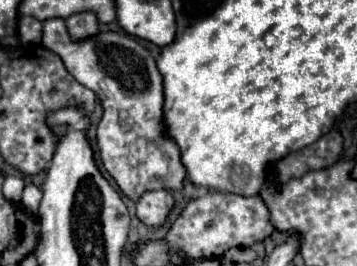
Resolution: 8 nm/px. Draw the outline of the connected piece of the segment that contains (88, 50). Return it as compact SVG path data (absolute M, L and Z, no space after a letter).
M46 19L42 23L42 45L64 61L64 67L68 73L84 87L92 89L98 99L104 105L104 115L98 125L98 147L100 147L100 157L106 167L106 171L114 177L118 183L120 191L136 201L140 195L146 191L154 189L180 189L186 171L180 163L180 149L176 143L164 137L164 127L162 127L162 103L164 103L164 89L162 89L162 75L156 67L154 57L150 55L148 49L144 49L132 35L128 33L112 33L112 31L102 31L96 35L96 39L86 39L84 43L72 43L68 39L68 29L64 27L64 19Z

